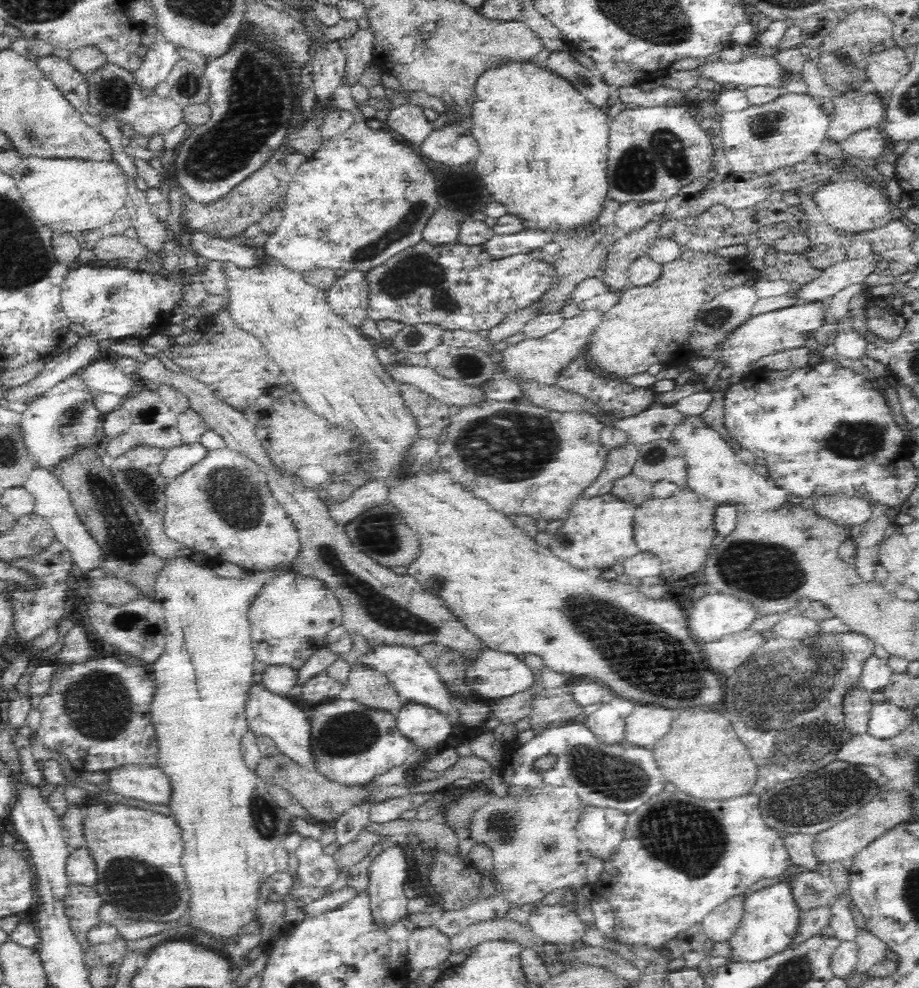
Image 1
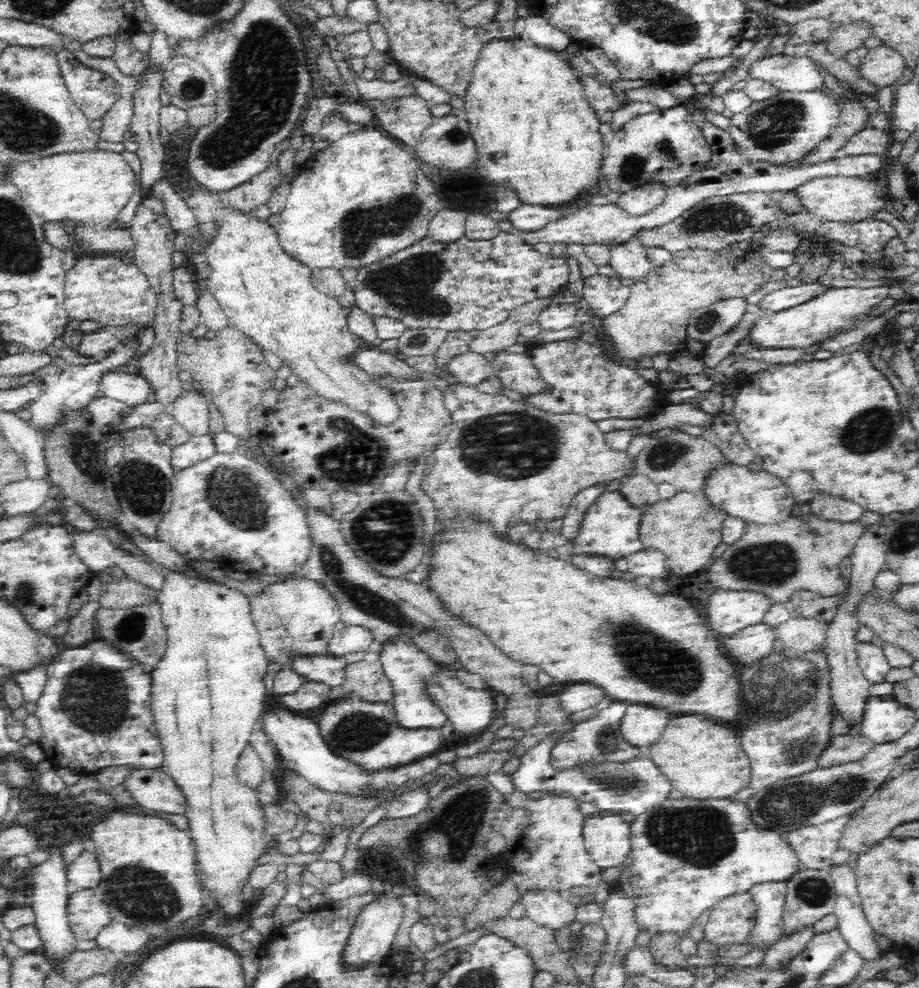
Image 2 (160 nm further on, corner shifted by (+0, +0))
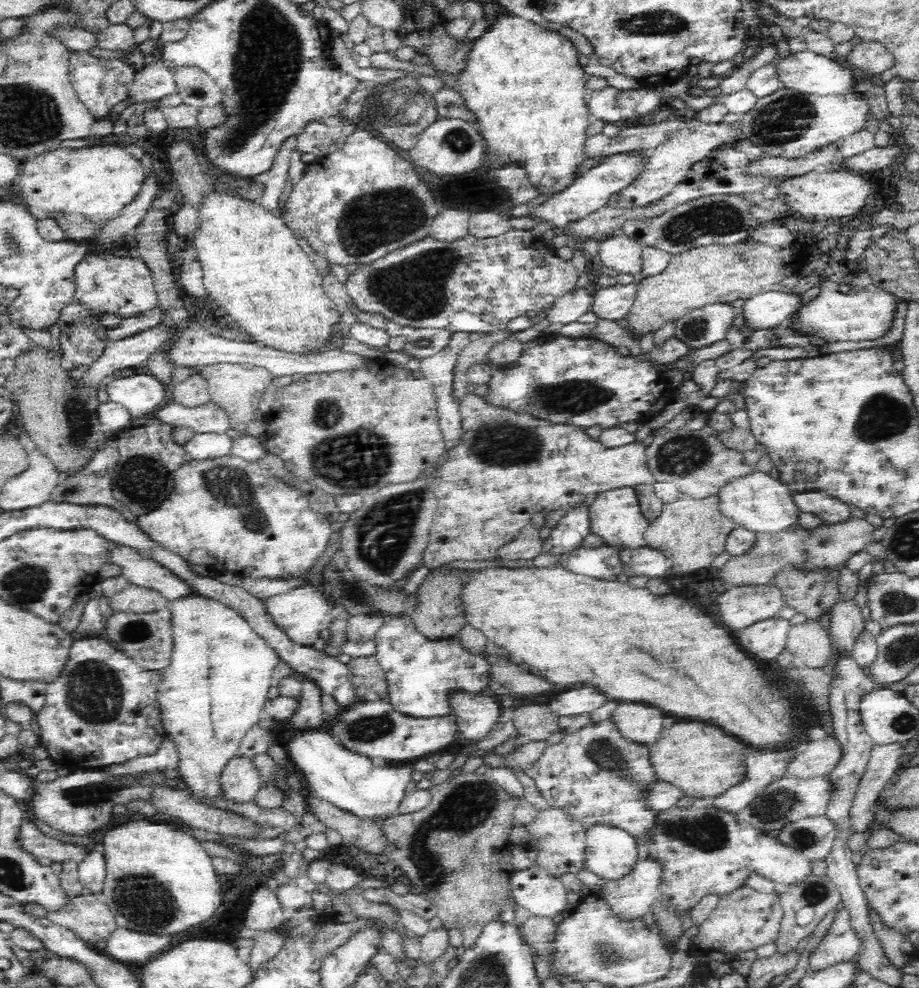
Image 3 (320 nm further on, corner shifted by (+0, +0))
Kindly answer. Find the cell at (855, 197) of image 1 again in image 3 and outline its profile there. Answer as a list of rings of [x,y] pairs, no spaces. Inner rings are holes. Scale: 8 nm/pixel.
[[[826,169],[822,172],[813,171],[806,176],[790,177],[784,180],[777,187],[779,190],[778,198],[786,202],[794,212],[798,212],[804,218],[813,217],[813,221],[837,222],[847,220],[849,216],[859,214],[864,208],[866,200],[872,194],[872,182],[858,174],[850,172],[835,172]]]

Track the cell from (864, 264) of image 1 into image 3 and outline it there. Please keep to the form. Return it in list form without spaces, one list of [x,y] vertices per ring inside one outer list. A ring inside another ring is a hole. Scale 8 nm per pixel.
[[[770,290],[745,301],[744,322],[752,330],[774,328],[784,322],[802,304],[800,293]]]

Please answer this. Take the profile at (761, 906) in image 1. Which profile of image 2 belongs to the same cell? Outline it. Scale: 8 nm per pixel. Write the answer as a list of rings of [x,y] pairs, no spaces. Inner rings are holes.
[[[786,881],[758,884],[749,894],[752,895],[757,910],[756,922],[747,936],[748,946],[754,950],[768,950],[784,936]]]

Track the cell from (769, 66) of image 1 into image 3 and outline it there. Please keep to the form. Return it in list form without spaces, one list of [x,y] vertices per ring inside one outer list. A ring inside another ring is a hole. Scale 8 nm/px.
[[[807,48],[802,52],[790,53],[789,56],[784,56],[784,58],[782,56],[780,58],[776,57],[772,65],[778,80],[784,87],[806,94],[838,96],[839,94],[849,92],[849,88],[855,79],[849,66],[832,62],[829,58],[814,54]]]

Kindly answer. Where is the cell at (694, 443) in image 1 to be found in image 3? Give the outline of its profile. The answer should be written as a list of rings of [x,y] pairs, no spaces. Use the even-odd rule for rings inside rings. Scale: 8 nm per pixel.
[[[752,470],[725,482],[716,495],[724,516],[730,517],[736,525],[752,532],[775,533],[787,529],[798,520],[801,513],[794,503],[794,493],[774,473]]]

